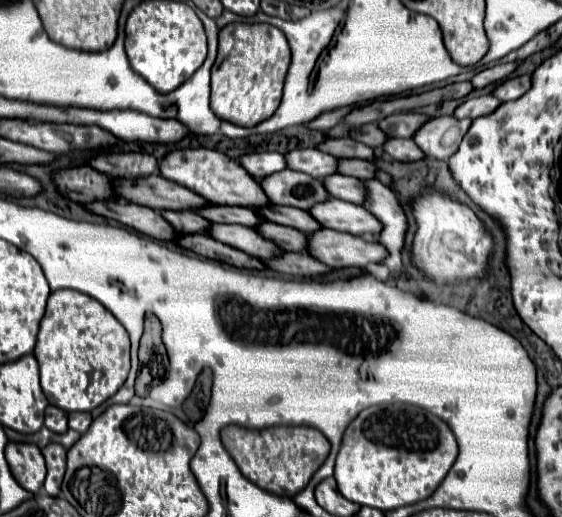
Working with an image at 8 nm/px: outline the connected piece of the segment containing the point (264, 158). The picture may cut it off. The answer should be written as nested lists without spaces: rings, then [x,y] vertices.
[[[256,152],[256,154],[246,154],[240,158],[240,166],[246,168],[252,178],[262,180],[274,172],[284,170],[284,156],[278,152]]]

